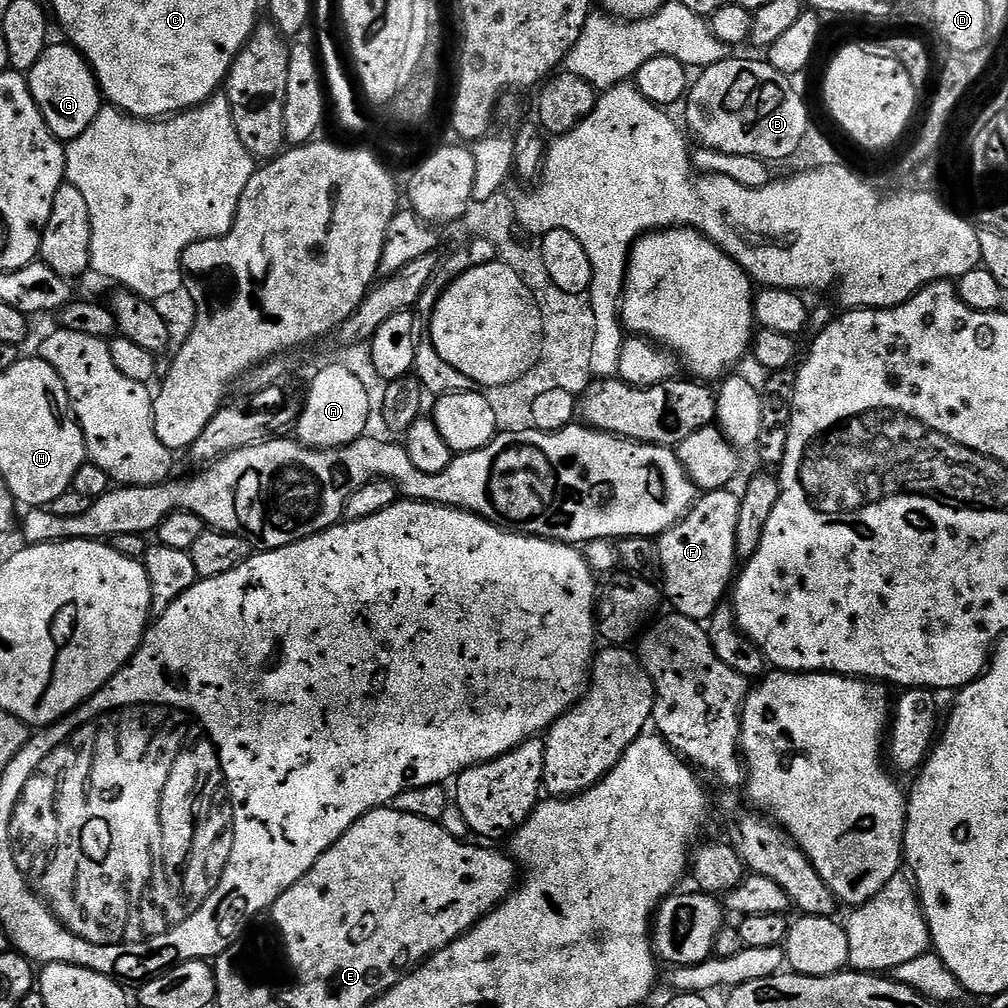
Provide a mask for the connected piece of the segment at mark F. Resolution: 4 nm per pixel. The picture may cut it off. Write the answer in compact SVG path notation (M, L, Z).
M728 488L705 492L691 510L658 538L662 592L672 599L677 613L691 620L706 622L719 604L725 603L738 572L736 535L740 496Z

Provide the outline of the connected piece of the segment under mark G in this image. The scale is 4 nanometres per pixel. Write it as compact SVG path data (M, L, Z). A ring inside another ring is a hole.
M61 42L51 43L26 76L31 96L43 110L48 129L61 143L82 134L104 107L104 99L96 76L87 60L75 47Z

